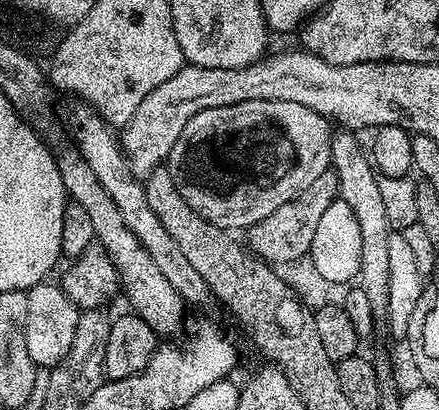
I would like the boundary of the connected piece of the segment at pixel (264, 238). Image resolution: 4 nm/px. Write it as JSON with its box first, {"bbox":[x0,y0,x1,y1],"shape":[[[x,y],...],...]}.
{"bbox":[246,170,340,264],"shape":[[[331,170],[323,172],[318,178],[314,178],[314,182],[310,182],[310,186],[306,186],[306,190],[290,198],[286,206],[278,206],[278,210],[274,210],[262,218],[261,222],[256,222],[246,230],[249,251],[271,264],[309,255],[314,234],[318,231],[318,221],[330,206],[330,202],[337,199],[339,191],[340,183],[336,173]]]}

